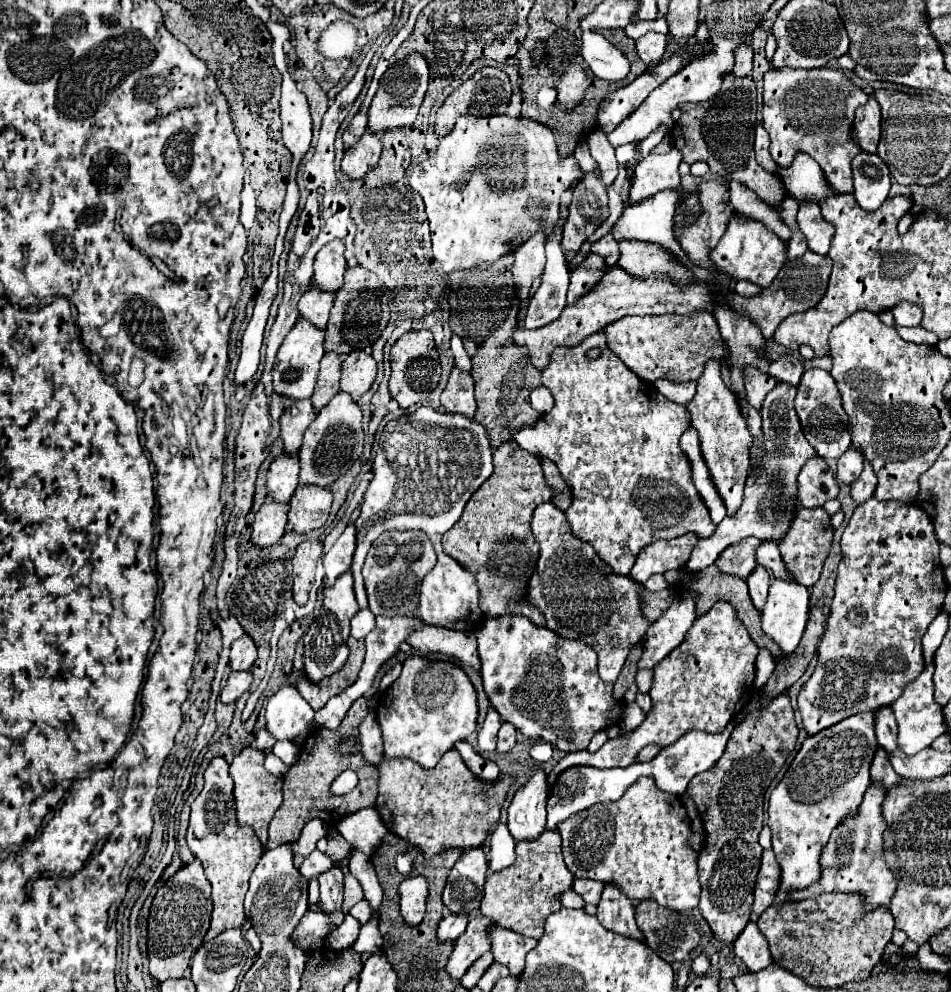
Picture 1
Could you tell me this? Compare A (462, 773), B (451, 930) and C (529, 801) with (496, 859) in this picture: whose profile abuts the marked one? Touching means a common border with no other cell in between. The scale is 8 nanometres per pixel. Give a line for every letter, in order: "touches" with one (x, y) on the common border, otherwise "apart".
A: touches (492, 830)
B: apart
C: touches (510, 832)

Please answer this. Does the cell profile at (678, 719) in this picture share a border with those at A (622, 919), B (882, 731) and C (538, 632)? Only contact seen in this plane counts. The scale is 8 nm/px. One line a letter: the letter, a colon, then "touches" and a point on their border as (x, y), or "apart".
A: apart
B: apart
C: touches (577, 751)

